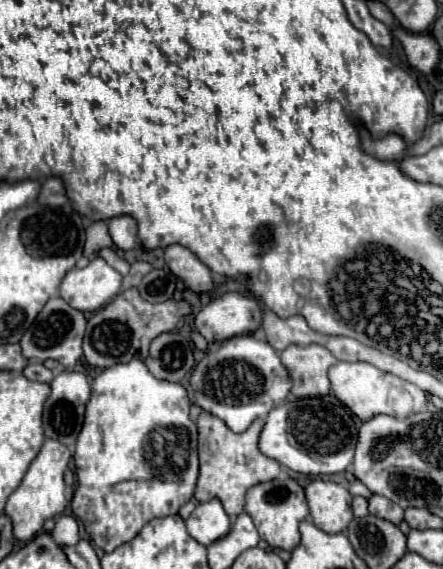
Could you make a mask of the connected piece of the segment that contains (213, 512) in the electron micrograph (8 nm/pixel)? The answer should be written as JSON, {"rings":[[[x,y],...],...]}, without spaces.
{"rings":[[[217,498],[197,504],[185,524],[191,538],[195,538],[203,546],[209,546],[211,542],[223,538],[231,528],[231,520],[225,514],[221,502],[217,502]]]}

